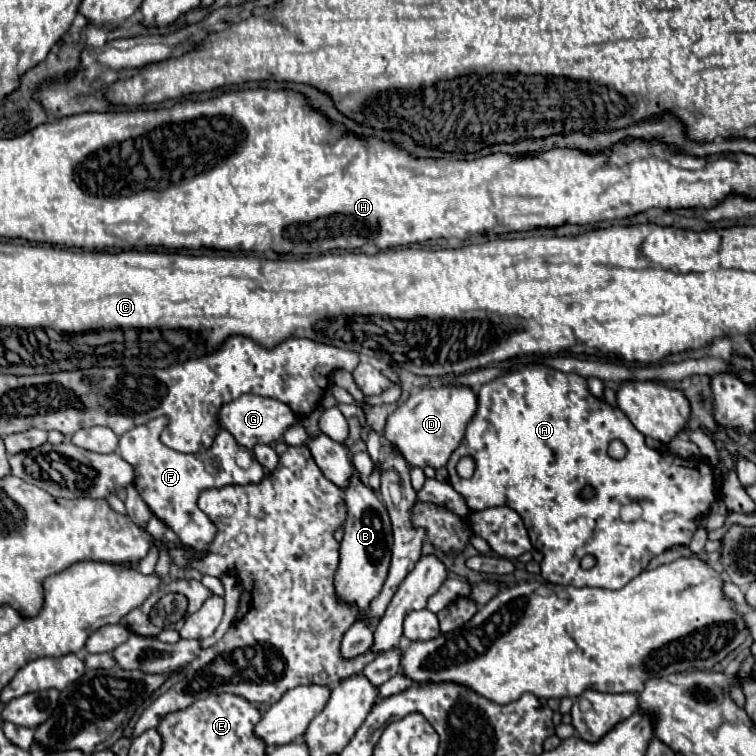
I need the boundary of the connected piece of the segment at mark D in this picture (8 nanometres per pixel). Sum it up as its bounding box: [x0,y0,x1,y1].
[383,386,475,468]

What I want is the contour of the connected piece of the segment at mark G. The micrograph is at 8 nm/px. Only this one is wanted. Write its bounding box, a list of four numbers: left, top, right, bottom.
[219,394,297,450]

